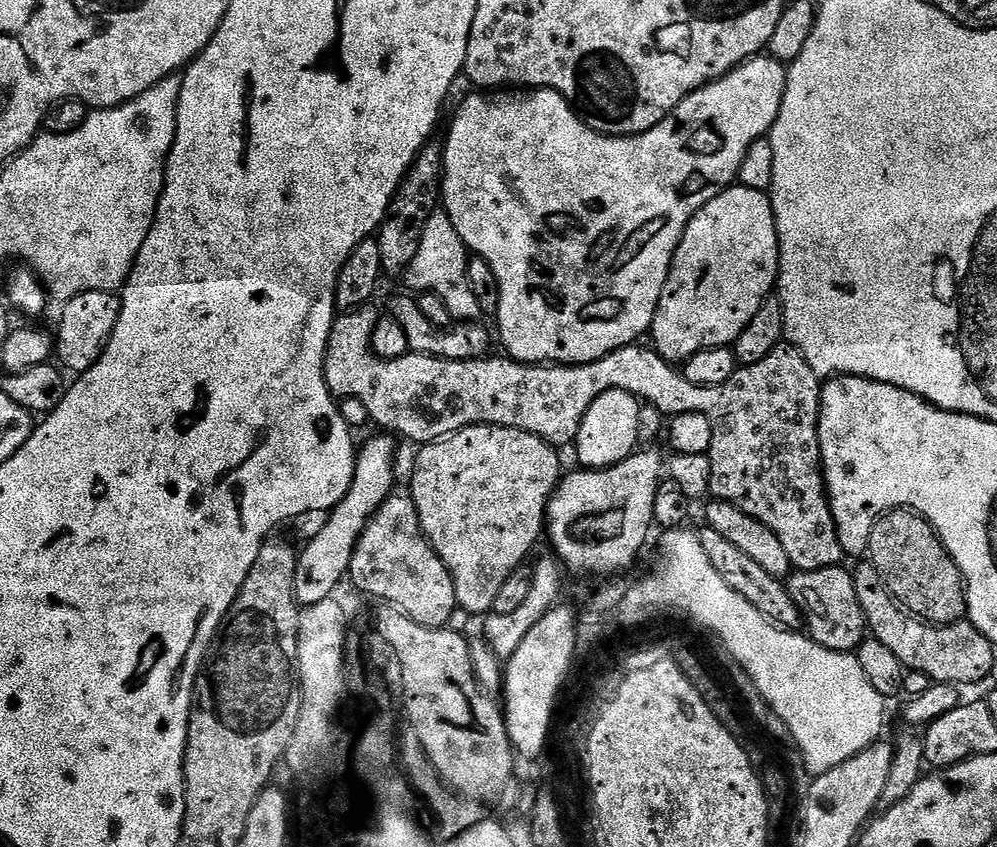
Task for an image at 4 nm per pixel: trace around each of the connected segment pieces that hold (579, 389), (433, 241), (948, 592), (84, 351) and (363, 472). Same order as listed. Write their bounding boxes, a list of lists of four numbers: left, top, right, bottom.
[[324,306,846,572],[406,210,482,322],[867,509,967,624],[54,292,120,374],[294,434,397,608]]

